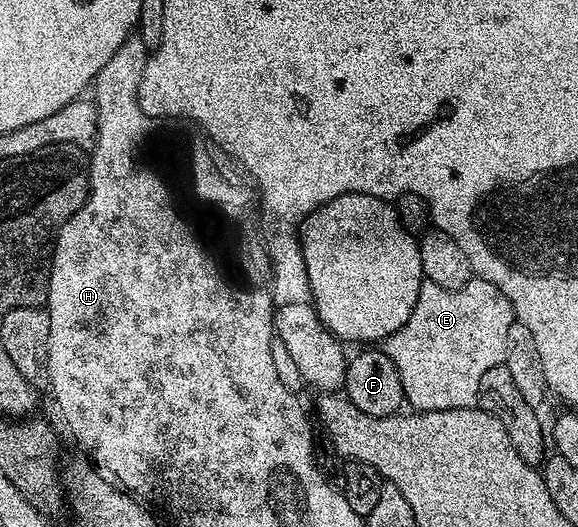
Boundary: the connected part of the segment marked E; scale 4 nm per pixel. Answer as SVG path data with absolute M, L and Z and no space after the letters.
M475 276L464 287L445 289L436 283L423 280L416 307L404 327L397 329L384 342L386 354L400 371L402 396L411 410L448 411L449 409L472 409L478 404L480 381L488 369L503 364L508 347L508 327L515 321L512 303L492 283Z

